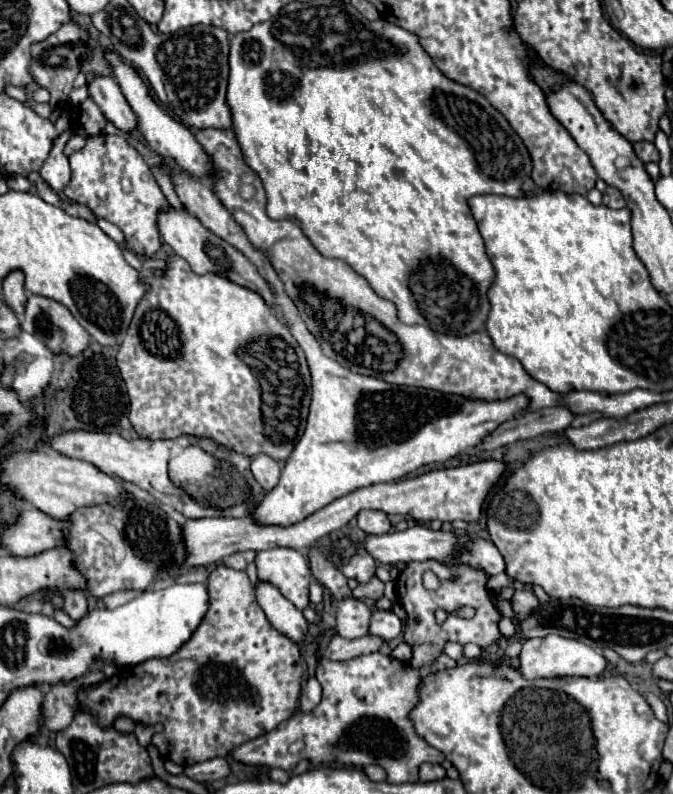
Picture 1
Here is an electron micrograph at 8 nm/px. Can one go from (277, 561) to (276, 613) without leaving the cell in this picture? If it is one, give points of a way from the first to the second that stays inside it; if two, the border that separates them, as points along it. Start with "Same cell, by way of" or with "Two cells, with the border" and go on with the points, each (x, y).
Two cells, with the border (258, 581), (265, 581), (278, 588), (281, 594), (289, 602), (292, 602), (297, 610), (302, 611)

